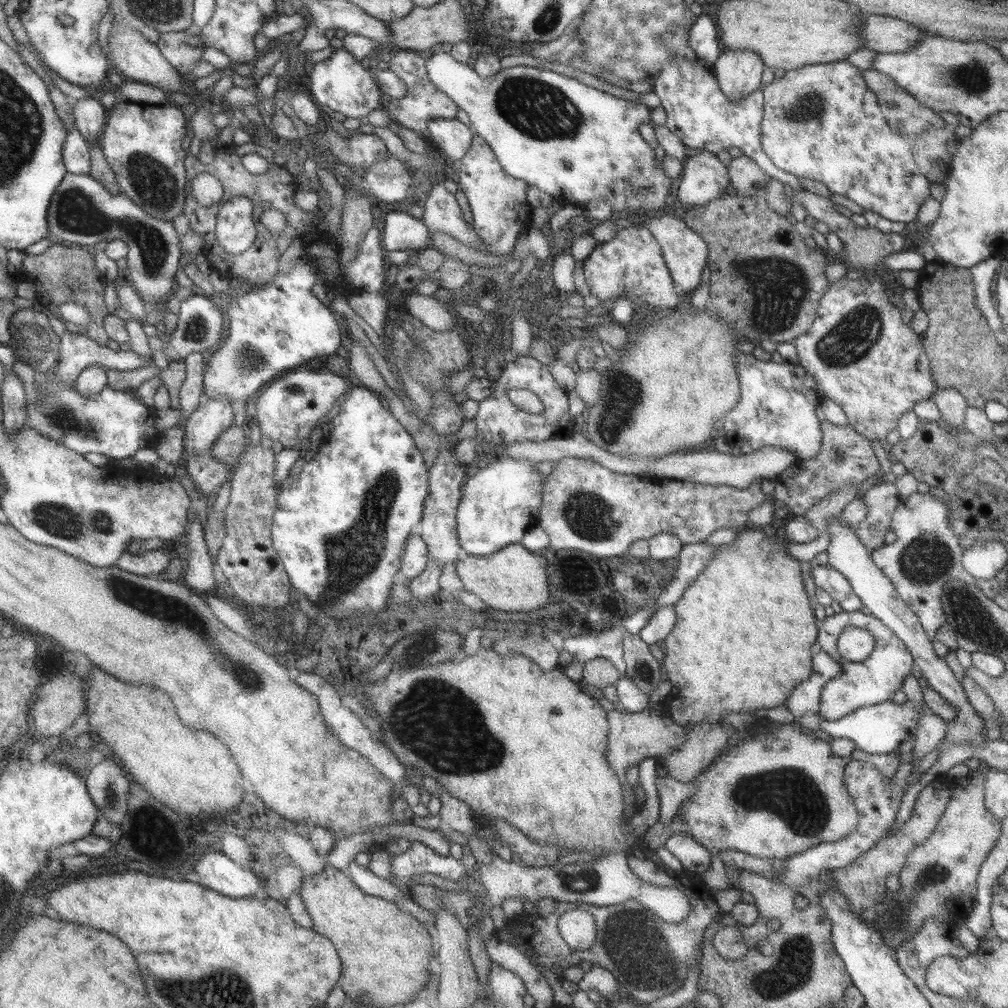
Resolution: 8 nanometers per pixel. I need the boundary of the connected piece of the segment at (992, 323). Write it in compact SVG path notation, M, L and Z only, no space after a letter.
M1003 254L986 258L969 268L974 284L975 304L984 316L988 327L994 331L1001 330L1002 322L998 310L991 303L991 280L995 276L995 268L1002 261Z

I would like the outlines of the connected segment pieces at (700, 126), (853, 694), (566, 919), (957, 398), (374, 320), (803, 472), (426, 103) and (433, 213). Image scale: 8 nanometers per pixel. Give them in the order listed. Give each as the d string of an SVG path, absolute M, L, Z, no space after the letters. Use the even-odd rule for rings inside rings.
M683 56L672 60L670 64L666 64L666 66L658 72L657 77L651 80L651 83L653 85L653 93L659 97L661 108L663 108L665 115L667 115L664 126L671 131L671 134L675 134L675 136L679 138L685 149L690 148L693 149L694 152L705 151L715 156L724 149L734 153L738 152L747 157L747 159L755 162L768 177L782 182L787 186L788 190L803 189L795 175L777 168L773 163L769 162L769 158L767 158L767 156L763 154L763 150L761 150L760 123L763 109L761 88L737 102L729 102L727 101L727 97L721 93L717 79L715 79L711 68L701 66L697 60L688 61Z
M858 609L853 612L843 610L816 622L816 629L815 643L820 646L824 653L827 653L842 666L842 671L831 680L828 680L821 689L818 713L825 720L835 721L838 718L845 717L846 714L861 709L863 706L872 706L872 704L877 705L890 701L892 695L900 690L903 679L907 674L910 674L909 670L911 670L914 662L911 653L903 642L891 633L891 630L888 630L878 618L870 614L863 614ZM849 626L863 628L875 639L871 654L861 662L845 660L837 650L837 637L841 635L845 627Z
M567 910L557 918L557 931L561 939L572 950L591 948L596 939L594 918L585 910Z
M945 388L937 390L931 399L938 408L940 424L952 431L960 430L967 408L964 396L956 388Z
M383 291L351 294L347 305L373 328L379 337L386 337L383 334L383 324L385 324L385 315L389 312L389 304L383 298Z
M825 420L820 423L822 441L819 452L807 460L797 459L774 479L775 500L783 502L792 515L801 515L816 502L844 486L860 485L879 472L879 464L870 441L854 428L837 426Z
M396 51L386 63L388 68L403 82L407 95L401 99L386 100L386 102L382 100L382 107L389 112L394 124L399 124L411 131L420 131L423 134L426 132L429 120L437 118L456 119L455 113L457 112L457 106L454 102L431 85L424 62L425 60L421 56L417 56L415 51Z
M442 182L433 183L423 208L421 222L430 234L442 232L453 236L469 248L478 249L480 242L475 231L465 223L454 194L445 190Z

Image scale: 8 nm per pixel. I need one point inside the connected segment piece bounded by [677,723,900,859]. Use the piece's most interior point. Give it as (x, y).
(771, 796)

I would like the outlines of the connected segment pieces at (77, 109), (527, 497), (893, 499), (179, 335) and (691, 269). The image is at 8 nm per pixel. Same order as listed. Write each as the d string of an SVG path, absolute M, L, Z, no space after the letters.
M89 97L74 102L73 109L75 124L82 135L91 143L100 141L108 111L103 104Z
M505 454L487 458L480 469L475 472L462 486L461 498L457 503L456 531L458 543L463 555L485 557L497 552L503 546L519 543L525 531L537 524L538 512L541 506L540 490L545 476L541 476L533 462L515 460Z
M880 483L879 485L873 485L867 489L862 496L863 504L867 507L867 514L865 518L858 522L854 527L854 533L857 535L859 542L862 545L872 551L873 549L879 548L883 545L883 536L890 530L890 522L892 519L893 511L895 510L896 504L900 501L900 495L894 483Z
M194 294L181 300L177 304L177 322L170 334L169 340L164 342L163 352L169 361L184 359L191 352L203 352L208 348L217 348L219 334L221 334L222 314L217 303L207 297Z
M673 216L651 218L651 220L645 222L644 227L653 235L660 246L662 257L675 288L683 290L688 295L693 293L693 289L700 282L699 276L705 268L706 258L708 257L705 241L695 231L690 230L683 221L673 218Z

